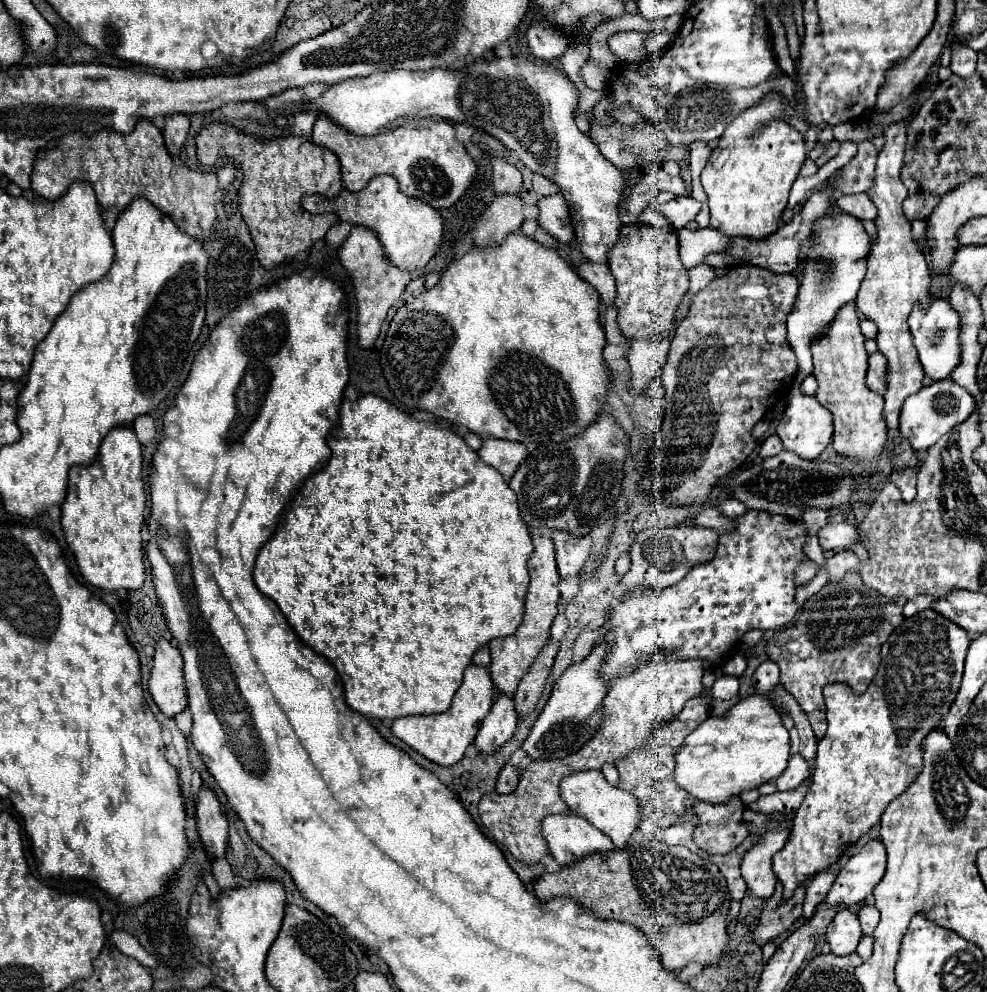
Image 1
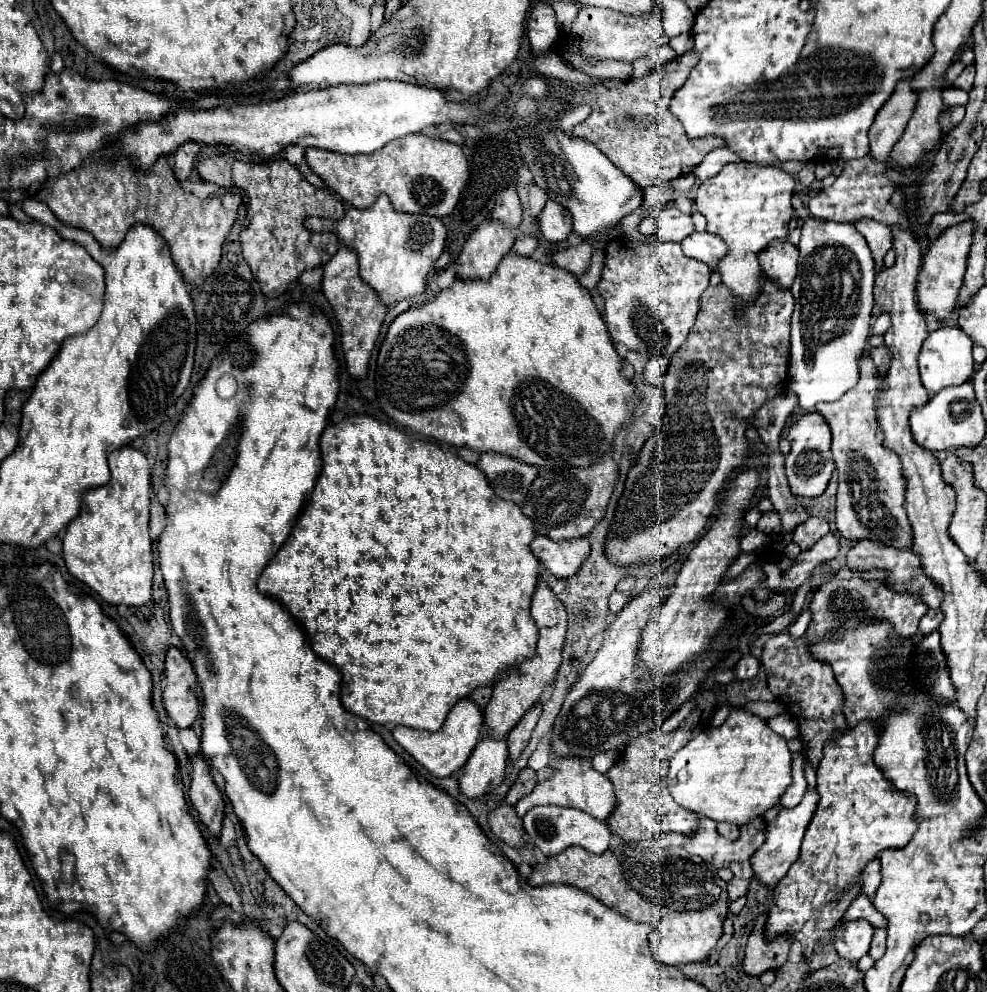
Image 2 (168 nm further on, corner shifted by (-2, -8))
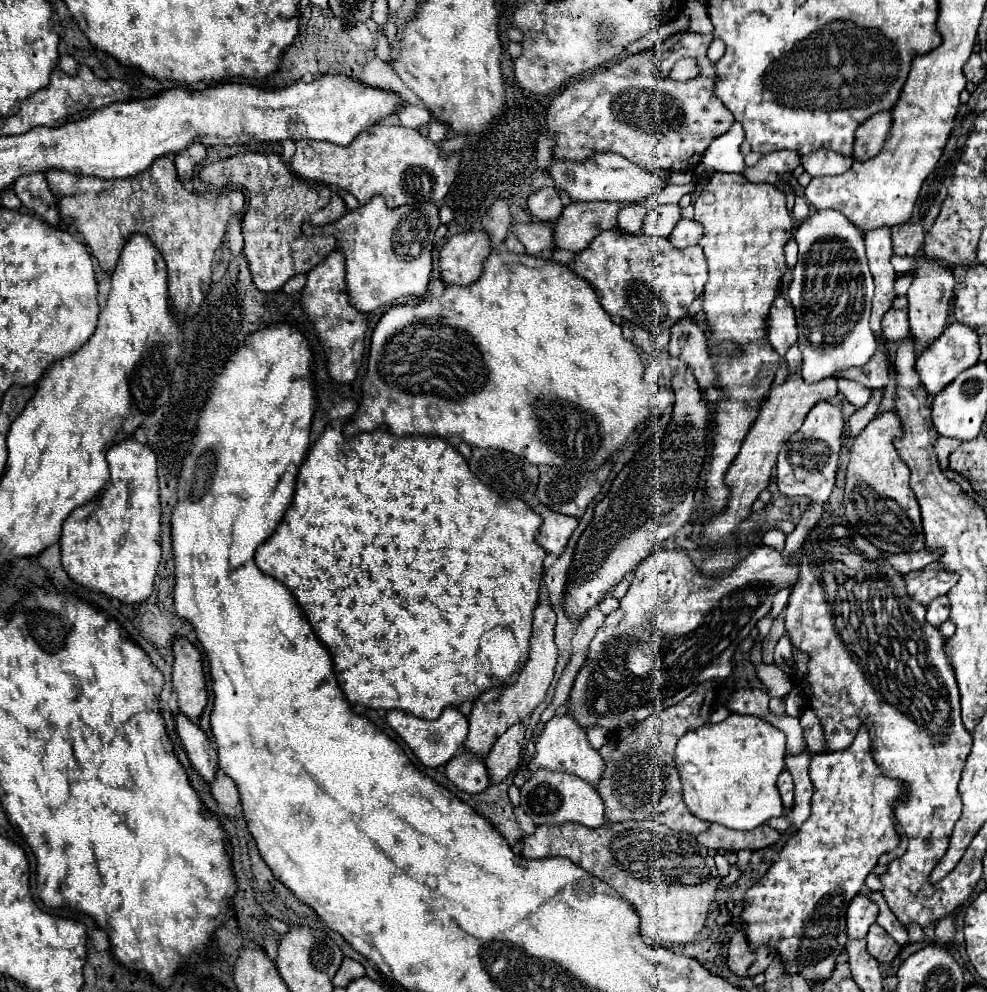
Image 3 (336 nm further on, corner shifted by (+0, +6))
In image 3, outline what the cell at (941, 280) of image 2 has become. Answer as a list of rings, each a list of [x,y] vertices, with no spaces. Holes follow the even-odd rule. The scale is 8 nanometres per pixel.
[[[922,259],[920,267],[914,271],[914,283],[908,289],[908,315],[910,315],[910,337],[916,345],[916,351],[922,353],[940,337],[948,325],[948,307],[954,297],[954,275],[948,267]]]

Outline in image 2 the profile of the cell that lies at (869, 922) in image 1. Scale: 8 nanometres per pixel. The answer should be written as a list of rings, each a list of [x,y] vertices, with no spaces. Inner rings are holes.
[[[878,927],[878,929],[874,929],[874,937],[872,937],[872,945],[870,945],[868,955],[872,959],[880,959],[884,955],[884,949],[886,949],[886,929]]]

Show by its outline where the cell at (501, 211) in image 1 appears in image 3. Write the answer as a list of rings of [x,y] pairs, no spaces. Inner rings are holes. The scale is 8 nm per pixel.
[[[470,231],[452,235],[446,245],[440,249],[440,279],[444,285],[470,285],[474,283],[482,273],[482,263],[490,255],[492,247],[488,245],[488,237],[484,237],[484,231]]]

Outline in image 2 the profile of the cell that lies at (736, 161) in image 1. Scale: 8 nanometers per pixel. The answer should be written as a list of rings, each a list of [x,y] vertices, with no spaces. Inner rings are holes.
[[[726,163],[716,177],[700,183],[696,191],[696,211],[708,221],[708,231],[716,233],[728,245],[728,255],[722,257],[718,271],[722,283],[732,289],[738,303],[750,303],[760,291],[762,269],[756,255],[774,239],[788,237],[788,221],[792,217],[792,197],[796,179],[778,165],[762,163]]]

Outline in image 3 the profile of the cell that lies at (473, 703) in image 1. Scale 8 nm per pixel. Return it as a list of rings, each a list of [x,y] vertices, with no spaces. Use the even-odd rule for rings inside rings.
[[[456,707],[444,709],[442,715],[436,721],[426,721],[426,719],[414,717],[410,713],[404,713],[400,709],[398,711],[388,711],[386,723],[408,743],[408,747],[414,751],[414,755],[426,767],[440,767],[440,765],[448,763],[458,753],[460,745],[464,743],[464,737],[468,735],[468,721]]]

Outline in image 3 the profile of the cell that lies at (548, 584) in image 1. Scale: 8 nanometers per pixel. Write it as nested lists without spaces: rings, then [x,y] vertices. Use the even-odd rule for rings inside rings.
[[[538,605],[534,611],[534,625],[532,625],[532,637],[530,637],[530,653],[528,661],[520,671],[520,677],[514,685],[508,685],[504,689],[490,689],[486,691],[472,707],[472,715],[468,717],[470,733],[464,741],[464,749],[474,753],[476,757],[486,757],[496,743],[496,739],[512,725],[524,721],[532,715],[532,711],[544,701],[546,691],[550,687],[550,681],[554,677],[556,667],[556,645],[554,645],[554,623],[556,615],[550,605]]]

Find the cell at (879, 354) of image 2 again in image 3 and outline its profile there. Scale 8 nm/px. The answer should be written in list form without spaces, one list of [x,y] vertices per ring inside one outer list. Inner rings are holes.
[[[890,309],[882,321],[884,339],[888,343],[904,341],[908,337],[908,313],[906,309]]]

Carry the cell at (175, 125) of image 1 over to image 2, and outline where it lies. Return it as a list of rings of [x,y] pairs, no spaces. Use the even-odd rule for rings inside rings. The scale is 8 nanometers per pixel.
[[[186,141],[186,143],[182,143],[182,145],[174,151],[174,155],[172,155],[174,165],[172,165],[172,167],[174,167],[174,173],[176,173],[178,181],[188,179],[192,167],[194,167],[194,161],[196,161],[196,157],[198,157],[198,151],[200,151],[200,145],[194,143],[194,141]]]

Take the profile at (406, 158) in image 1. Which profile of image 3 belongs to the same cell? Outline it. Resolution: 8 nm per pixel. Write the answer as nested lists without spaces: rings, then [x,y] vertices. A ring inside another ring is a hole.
[[[372,125],[360,133],[348,147],[332,145],[328,141],[296,141],[296,153],[290,159],[290,169],[296,177],[308,183],[328,183],[352,193],[360,205],[374,195],[382,195],[388,207],[408,203],[438,203],[448,193],[458,173],[460,155],[448,159],[440,157],[440,147],[416,129],[402,125]]]

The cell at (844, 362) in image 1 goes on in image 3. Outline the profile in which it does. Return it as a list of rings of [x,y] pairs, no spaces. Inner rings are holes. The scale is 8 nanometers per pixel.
[[[892,411],[876,415],[868,423],[850,449],[844,493],[844,509],[852,527],[890,555],[920,551],[926,545],[920,507],[912,489],[908,489],[908,467],[894,449],[894,439],[898,437],[902,437],[902,427]]]

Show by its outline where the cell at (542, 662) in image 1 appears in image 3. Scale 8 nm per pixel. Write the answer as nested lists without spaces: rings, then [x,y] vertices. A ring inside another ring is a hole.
[[[524,723],[508,729],[492,747],[492,753],[484,759],[484,765],[490,773],[490,783],[504,781],[520,761],[520,751],[524,743]]]

